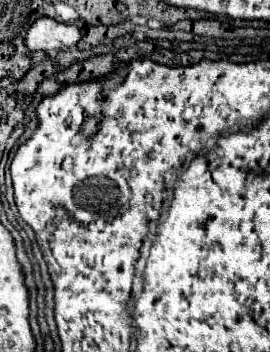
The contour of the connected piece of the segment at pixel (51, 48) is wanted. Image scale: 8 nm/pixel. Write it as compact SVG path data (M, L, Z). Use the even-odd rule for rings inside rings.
M36 17L24 37L24 45L30 51L56 53L60 49L74 47L80 41L80 29L66 25L50 17Z

